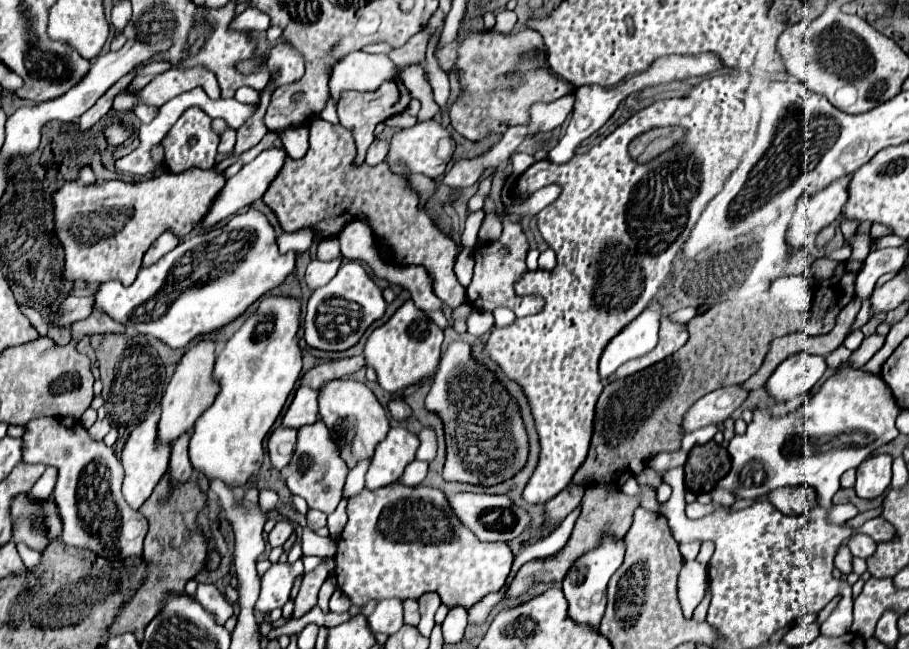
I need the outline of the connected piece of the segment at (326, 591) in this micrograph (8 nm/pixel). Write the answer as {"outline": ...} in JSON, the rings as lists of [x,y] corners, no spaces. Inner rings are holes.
{"outline":[[[325,583],[325,585],[322,585],[319,591],[317,605],[319,605],[325,613],[329,613],[329,599],[331,599],[333,591],[335,591],[335,587],[333,587],[331,583]]]}

